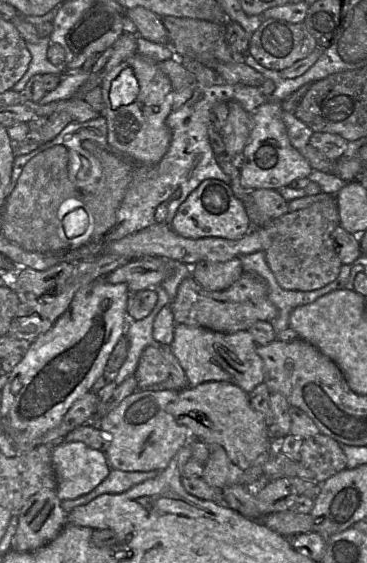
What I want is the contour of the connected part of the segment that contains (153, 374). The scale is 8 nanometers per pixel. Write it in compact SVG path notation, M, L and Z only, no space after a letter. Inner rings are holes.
M154 342L143 350L134 372L138 389L150 388L169 378L168 368L161 353L161 346L163 345Z

